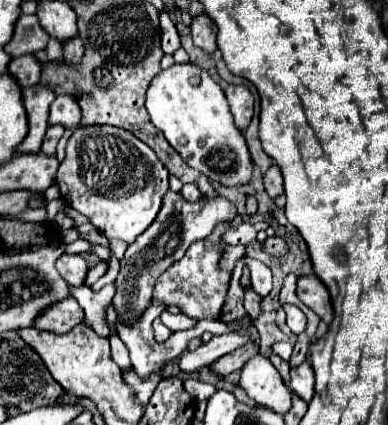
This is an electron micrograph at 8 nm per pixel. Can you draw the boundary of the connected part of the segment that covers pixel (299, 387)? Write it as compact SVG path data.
M302 363L290 371L290 387L304 401L310 401L314 395L314 371L310 363Z

